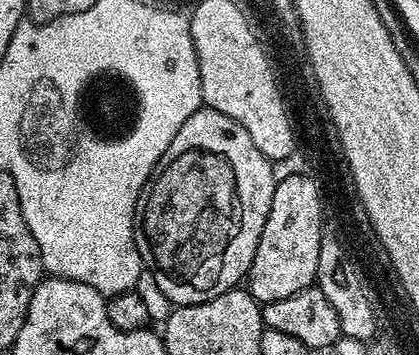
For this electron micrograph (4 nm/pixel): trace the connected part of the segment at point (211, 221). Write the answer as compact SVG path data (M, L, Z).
M202 107L194 111L194 115L190 115L190 119L182 123L182 127L178 127L178 135L170 139L170 147L166 147L162 159L158 159L152 176L148 178L146 192L138 195L138 203L134 211L134 243L138 247L143 268L154 275L154 283L162 287L162 295L170 298L173 306L206 303L226 291L237 288L247 278L248 269L254 259L254 251L258 247L258 239L262 235L262 227L266 227L266 219L270 215L270 203L274 199L278 177L277 174L272 174L272 169L274 169L273 162L264 157L262 151L258 151L258 147L254 147L254 139L250 139L250 135L246 135L246 131L238 123L234 123L234 119L218 111Z

